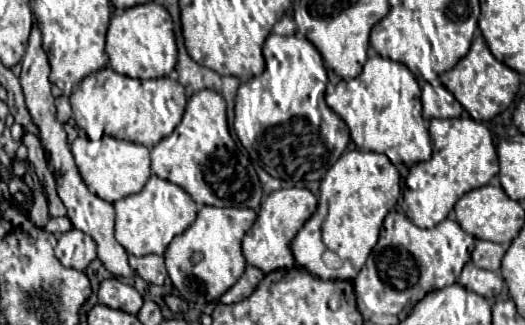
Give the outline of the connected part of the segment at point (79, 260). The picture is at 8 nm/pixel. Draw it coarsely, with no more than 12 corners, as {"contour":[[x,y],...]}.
{"contour":[[71,229],[59,237],[55,257],[85,269],[97,257],[89,235]]}

